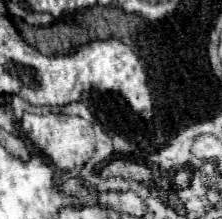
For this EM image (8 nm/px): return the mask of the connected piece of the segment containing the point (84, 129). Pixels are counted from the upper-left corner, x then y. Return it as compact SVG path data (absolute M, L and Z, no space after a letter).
M25 114L21 120L21 130L29 138L29 142L39 148L57 168L73 170L83 166L95 150L95 136L91 122L79 116L63 116L63 114Z

